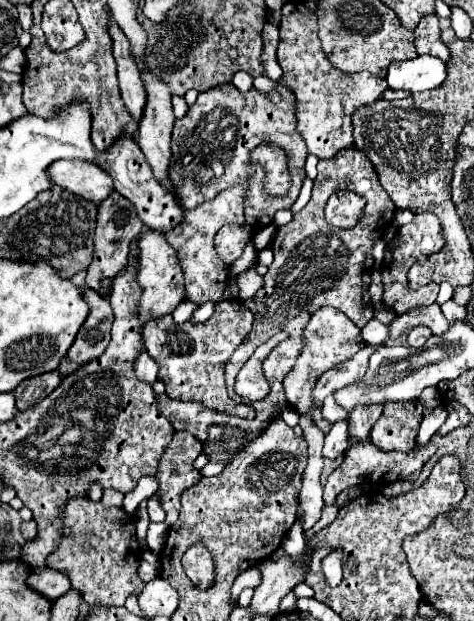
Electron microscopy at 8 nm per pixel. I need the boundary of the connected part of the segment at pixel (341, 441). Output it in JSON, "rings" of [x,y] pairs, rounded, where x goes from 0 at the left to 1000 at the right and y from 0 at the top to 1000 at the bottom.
{"rings":[[[732,675],[707,678],[694,691],[694,697],[686,700],[686,717],[681,717],[681,736],[690,739],[711,739],[732,720]]]}

